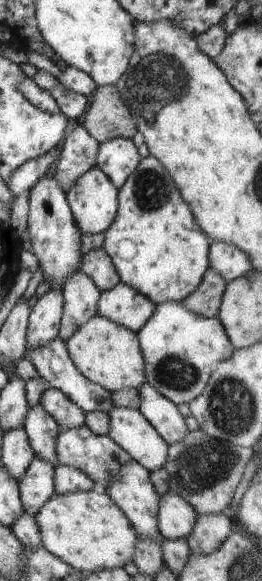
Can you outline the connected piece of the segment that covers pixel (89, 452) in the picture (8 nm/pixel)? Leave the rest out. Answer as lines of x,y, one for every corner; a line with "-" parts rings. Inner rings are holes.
86,425
60,431
55,451
56,460
61,465
73,466
85,472
89,479
97,484
96,489
99,491
106,490
122,465
131,461
131,456
127,455
108,435
96,436

